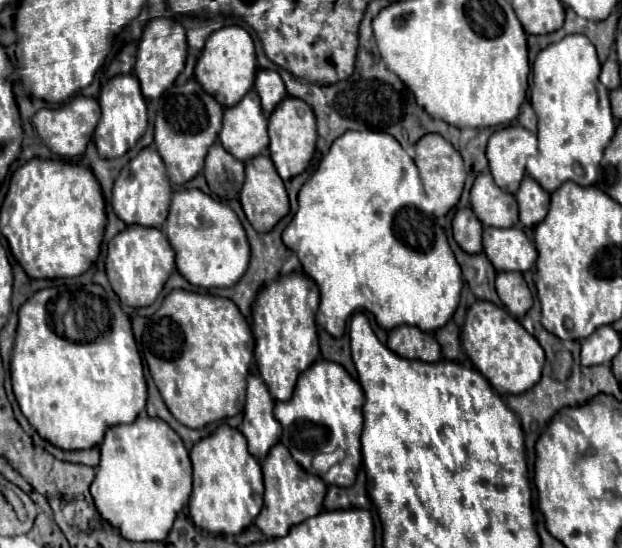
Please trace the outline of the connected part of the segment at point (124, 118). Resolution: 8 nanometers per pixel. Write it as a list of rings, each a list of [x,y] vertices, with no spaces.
[[[118,74],[102,86],[98,102],[102,108],[100,122],[94,130],[94,142],[96,142],[98,154],[102,158],[118,158],[136,146],[136,142],[142,138],[148,126],[146,100],[140,92],[140,82],[136,80],[134,74]]]

